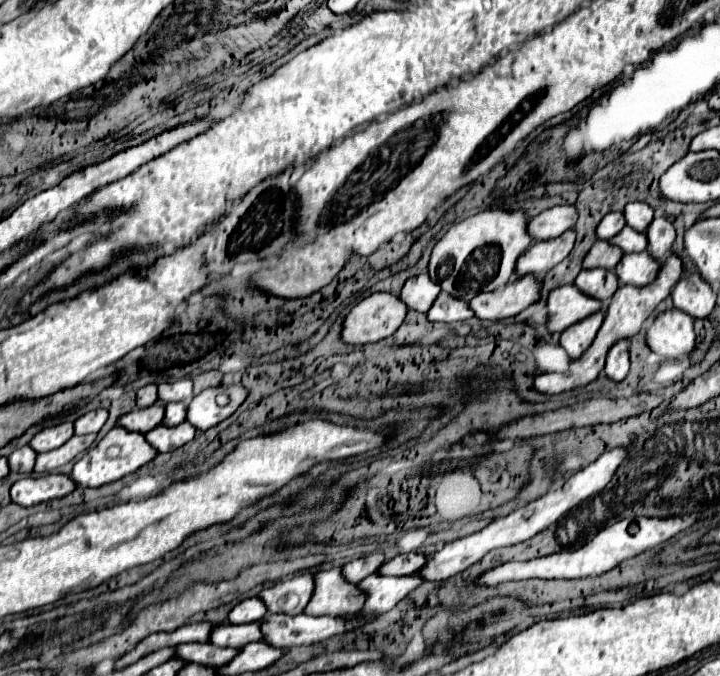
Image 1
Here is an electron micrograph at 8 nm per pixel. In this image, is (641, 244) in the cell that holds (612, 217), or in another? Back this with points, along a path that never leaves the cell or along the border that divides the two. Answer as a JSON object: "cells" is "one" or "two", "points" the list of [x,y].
{"cells":"two","points":[[607,241],[613,238],[613,236],[616,236],[618,233],[620,233],[620,231],[626,225]]}

